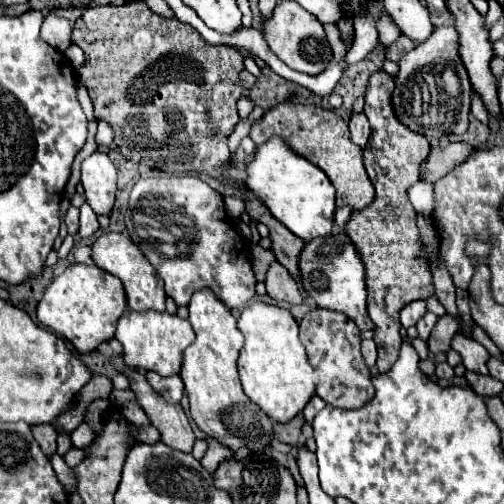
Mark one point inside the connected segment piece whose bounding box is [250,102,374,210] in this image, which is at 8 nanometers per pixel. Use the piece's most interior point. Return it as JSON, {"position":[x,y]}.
{"position":[321,136]}

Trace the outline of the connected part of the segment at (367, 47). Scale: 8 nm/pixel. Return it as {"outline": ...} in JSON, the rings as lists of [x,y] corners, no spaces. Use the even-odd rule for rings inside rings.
{"outline":[[[362,12],[360,16],[356,16],[356,20],[354,20],[354,34],[356,34],[354,36],[354,44],[346,54],[346,62],[348,64],[360,62],[370,50],[376,48],[378,32],[376,32],[374,24],[376,22],[374,22],[370,12]]]}

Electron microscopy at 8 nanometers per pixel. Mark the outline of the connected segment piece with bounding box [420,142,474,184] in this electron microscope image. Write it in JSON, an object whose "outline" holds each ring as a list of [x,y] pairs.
{"outline":[[[450,142],[450,144],[444,144],[442,148],[432,148],[428,154],[428,160],[424,160],[420,168],[422,170],[420,180],[434,184],[442,176],[446,176],[452,168],[462,164],[472,154],[472,150],[474,148],[466,142]]]}

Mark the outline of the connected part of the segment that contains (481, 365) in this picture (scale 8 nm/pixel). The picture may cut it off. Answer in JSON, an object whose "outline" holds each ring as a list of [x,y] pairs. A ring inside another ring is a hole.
{"outline":[[[456,334],[452,338],[452,348],[456,352],[460,352],[466,370],[472,370],[476,374],[488,374],[488,366],[486,364],[490,360],[490,354],[480,342],[476,342],[472,338],[466,338],[462,334]]]}

